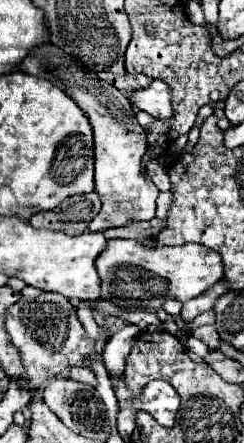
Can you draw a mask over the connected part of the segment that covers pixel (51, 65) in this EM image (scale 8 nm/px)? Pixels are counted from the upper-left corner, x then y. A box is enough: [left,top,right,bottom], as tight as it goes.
[19,43,159,231]

